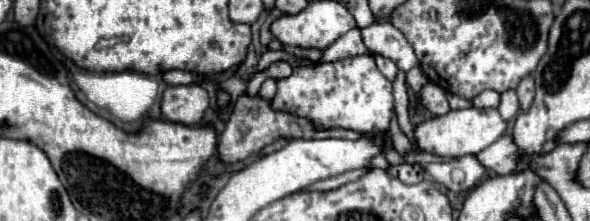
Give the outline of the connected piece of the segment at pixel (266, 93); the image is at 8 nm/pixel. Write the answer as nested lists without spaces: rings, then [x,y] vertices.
[[[266,79],[259,90],[259,96],[265,100],[271,101],[276,95],[277,82],[274,79]]]

